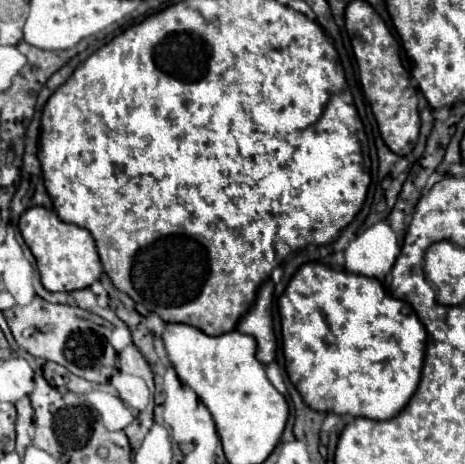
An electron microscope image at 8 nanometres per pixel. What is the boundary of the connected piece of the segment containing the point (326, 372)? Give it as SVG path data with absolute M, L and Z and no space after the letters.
M318 262L304 264L292 276L290 284L278 300L282 346L288 378L308 408L320 414L350 414L370 420L390 420L402 412L418 388L426 348L424 324L416 314L400 314L402 308L404 302L388 296L382 284L374 278L332 270Z

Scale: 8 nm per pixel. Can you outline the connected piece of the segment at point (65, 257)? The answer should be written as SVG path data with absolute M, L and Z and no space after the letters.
M42 206L28 208L20 216L18 226L24 236L24 242L28 244L28 248L32 250L32 254L36 258L40 280L46 290L62 292L62 288L64 288L66 292L72 292L72 290L88 288L92 282L96 282L100 278L102 264L100 264L100 258L96 252L96 242L88 230L62 222L56 216L56 212L42 208Z

